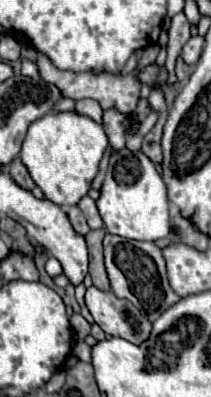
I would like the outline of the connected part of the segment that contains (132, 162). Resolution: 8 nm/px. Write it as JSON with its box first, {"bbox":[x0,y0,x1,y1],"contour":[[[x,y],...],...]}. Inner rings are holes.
{"bbox":[95,148,171,240],"contour":[[[127,148],[115,150],[109,158],[109,168],[101,186],[101,194],[95,200],[99,214],[105,222],[109,234],[117,234],[129,240],[157,240],[171,232],[169,220],[169,198],[167,186],[161,180],[155,164],[139,150],[131,152]]]}

